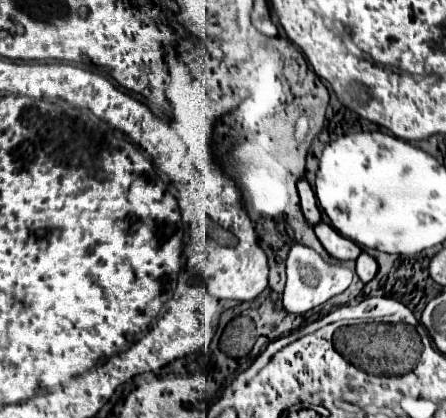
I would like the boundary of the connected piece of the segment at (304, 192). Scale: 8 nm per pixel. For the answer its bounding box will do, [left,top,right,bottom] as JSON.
[297,177,321,225]

